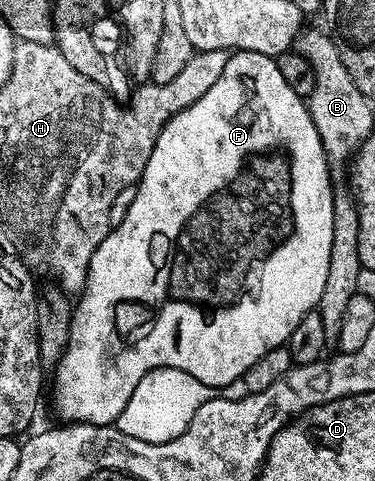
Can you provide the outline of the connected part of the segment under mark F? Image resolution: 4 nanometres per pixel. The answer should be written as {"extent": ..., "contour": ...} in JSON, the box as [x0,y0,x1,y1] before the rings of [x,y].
{"extent":[50,50,334,424],"contour":[[[249,50],[229,53],[226,69],[210,87],[210,92],[206,92],[202,100],[194,100],[190,108],[178,112],[164,125],[134,193],[136,195],[132,200],[130,198],[122,217],[109,230],[102,244],[98,244],[90,260],[88,279],[72,311],[68,347],[62,360],[54,367],[56,379],[50,382],[52,406],[60,417],[57,419],[64,424],[115,424],[130,396],[134,396],[138,380],[158,368],[178,368],[209,388],[223,388],[231,382],[241,381],[247,369],[262,359],[266,352],[287,343],[290,332],[298,328],[298,320],[319,307],[322,288],[326,288],[326,272],[330,272],[330,244],[334,244],[334,200],[326,156],[307,101],[286,84],[273,55]]]}

